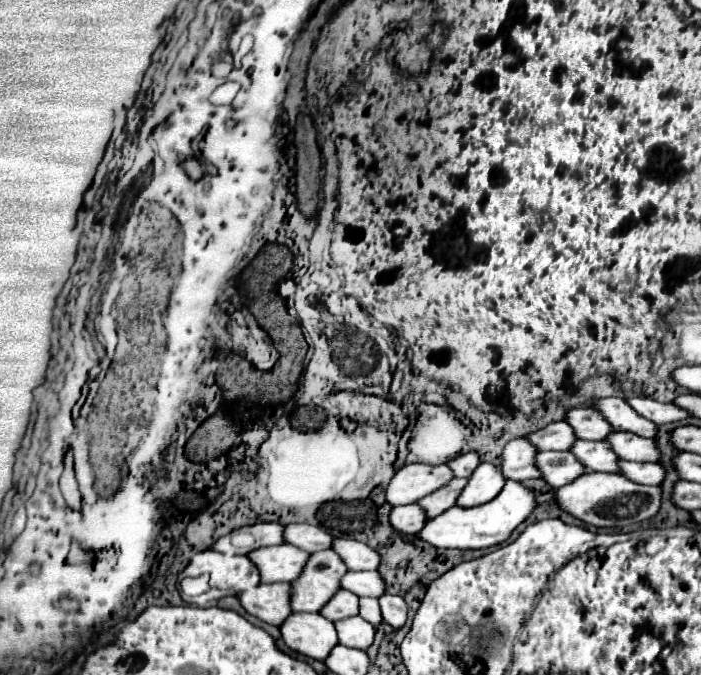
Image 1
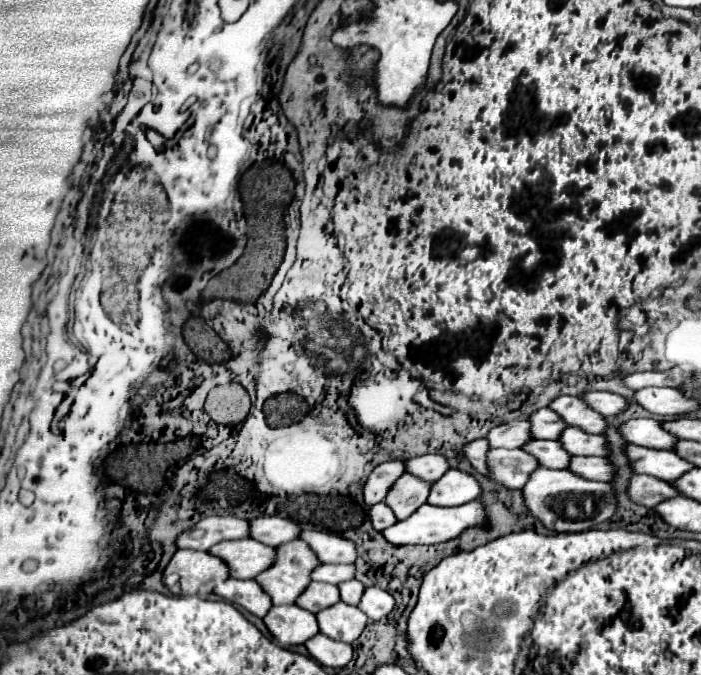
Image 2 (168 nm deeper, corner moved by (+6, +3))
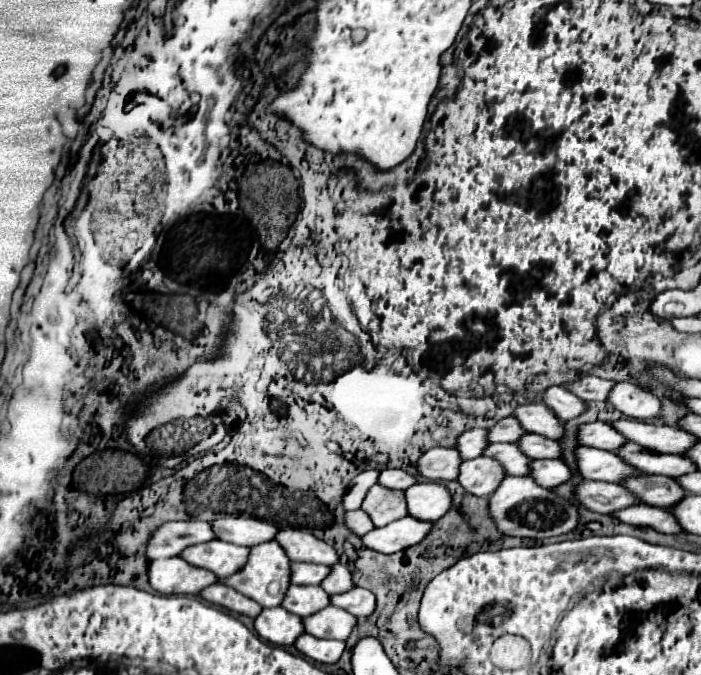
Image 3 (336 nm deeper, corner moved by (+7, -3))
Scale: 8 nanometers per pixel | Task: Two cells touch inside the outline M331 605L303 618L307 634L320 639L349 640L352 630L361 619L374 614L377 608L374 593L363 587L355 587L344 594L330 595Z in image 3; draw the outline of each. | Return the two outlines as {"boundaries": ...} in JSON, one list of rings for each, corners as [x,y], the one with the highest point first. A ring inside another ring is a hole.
{"boundaries":[[[[363,587],[352,588],[344,594],[330,595],[330,602],[359,620],[368,618],[377,608],[374,593]]],[[[329,605],[316,614],[306,616],[303,622],[307,634],[320,639],[339,640],[345,643],[360,620],[344,609]]]]}

